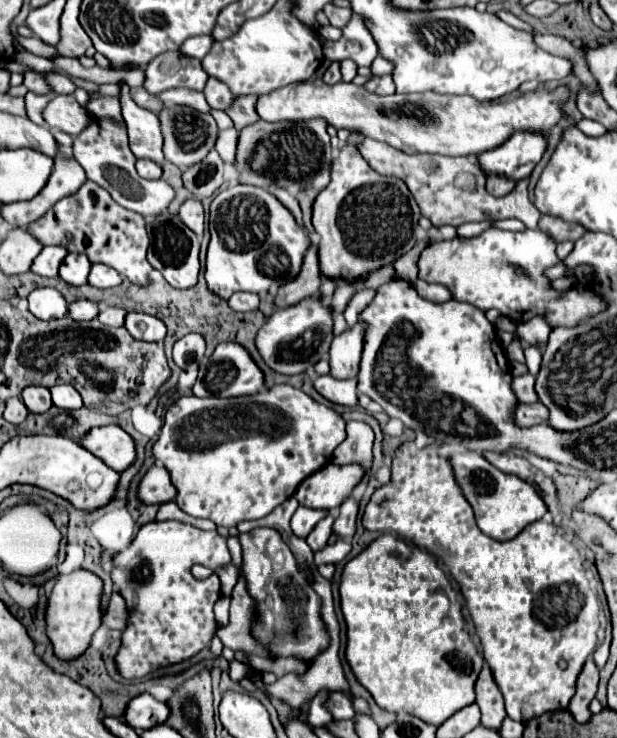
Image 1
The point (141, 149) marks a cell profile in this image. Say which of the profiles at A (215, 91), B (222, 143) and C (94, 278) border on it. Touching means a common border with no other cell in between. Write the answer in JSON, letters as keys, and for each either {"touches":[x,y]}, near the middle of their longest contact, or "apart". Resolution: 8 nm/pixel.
{"A":"apart","B":"apart","C":"apart"}

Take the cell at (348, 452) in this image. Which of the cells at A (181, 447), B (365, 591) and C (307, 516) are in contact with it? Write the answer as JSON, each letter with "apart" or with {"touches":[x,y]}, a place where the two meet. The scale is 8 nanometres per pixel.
{"A":{"touches":[340,443]},"B":"apart","C":"apart"}

